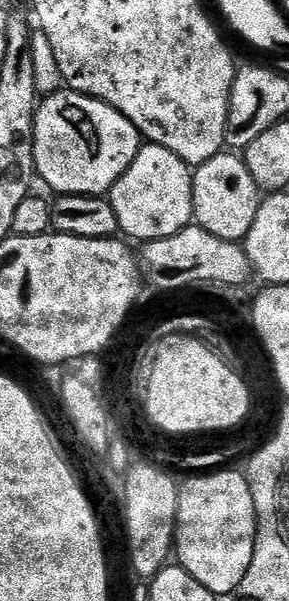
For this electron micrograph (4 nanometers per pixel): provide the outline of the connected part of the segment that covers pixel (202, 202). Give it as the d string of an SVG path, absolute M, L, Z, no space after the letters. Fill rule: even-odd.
M221 152L195 167L192 175L192 217L195 225L201 226L206 232L227 242L243 243L250 232L250 224L254 224L254 216L258 216L261 201L262 191L254 184L254 176L250 176L243 157L232 152Z

